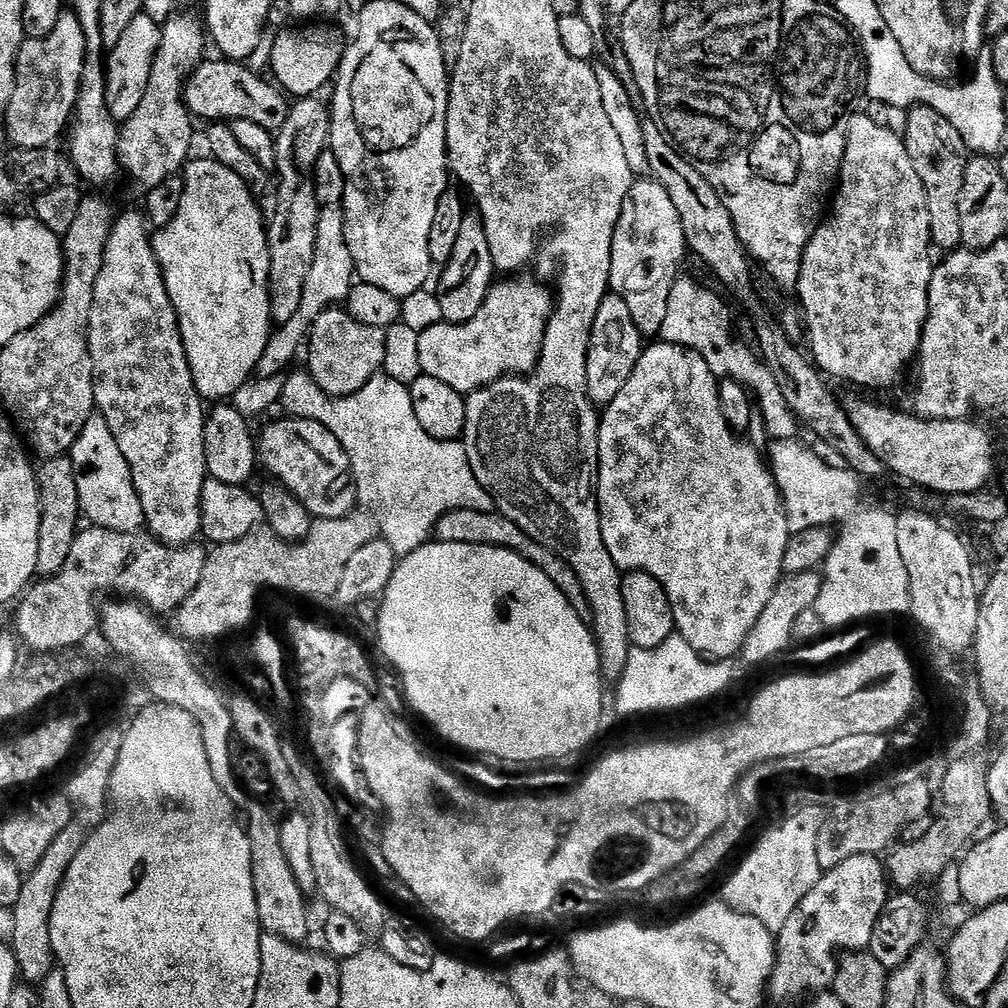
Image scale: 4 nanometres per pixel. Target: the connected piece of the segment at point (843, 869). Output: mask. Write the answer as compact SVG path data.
M858 854L858 858L850 858L842 862L842 866L827 869L814 886L814 890L810 890L810 894L802 898L798 910L794 910L794 914L786 918L786 926L782 926L776 936L776 965L767 986L771 999L773 996L778 1003L788 1004L791 1000L803 1001L813 994L827 993L836 983L838 957L849 952L871 949L874 926L886 906L889 895L888 869L880 856Z

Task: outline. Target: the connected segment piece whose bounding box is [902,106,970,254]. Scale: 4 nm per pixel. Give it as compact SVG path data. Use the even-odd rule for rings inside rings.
M921 108L908 109L908 125L902 133L904 145L926 186L926 206L930 206L930 234L933 245L941 253L951 254L962 245L962 217L958 215L958 202L962 198L962 186L966 178L966 166L970 159L962 134L938 114L938 110Z

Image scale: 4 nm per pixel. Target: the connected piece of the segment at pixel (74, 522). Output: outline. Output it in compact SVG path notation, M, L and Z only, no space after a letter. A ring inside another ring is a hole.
M71 455L45 460L38 468L40 485L40 525L38 526L38 566L37 573L47 578L58 574L70 558L76 533L81 531L82 513L78 498L78 482L74 474Z

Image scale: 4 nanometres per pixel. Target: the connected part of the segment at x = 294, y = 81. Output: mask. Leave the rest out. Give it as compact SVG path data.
M316 26L305 28L308 28L305 32L280 32L274 42L270 72L276 75L275 83L292 98L312 98L320 94L327 84L329 87L344 56L345 45L340 44L338 33L319 32Z

